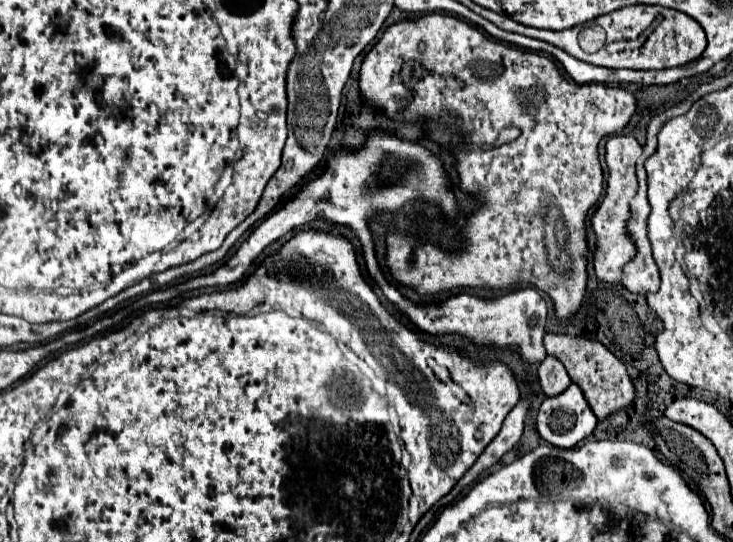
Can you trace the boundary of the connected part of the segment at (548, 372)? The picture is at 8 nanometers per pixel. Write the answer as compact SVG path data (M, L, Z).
M547 357L539 365L539 379L541 379L541 389L547 397L555 397L563 393L571 383L569 375L565 373L565 367L555 357Z

